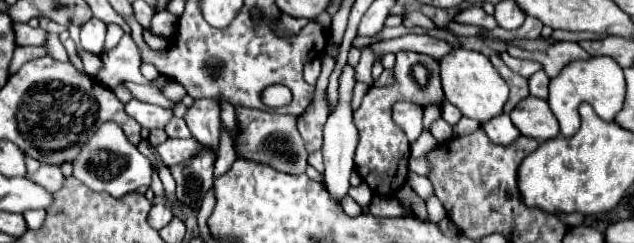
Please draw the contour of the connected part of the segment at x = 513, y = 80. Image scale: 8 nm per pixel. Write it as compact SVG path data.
M493 54L491 58L491 64L497 68L497 72L503 76L503 80L507 82L507 86L509 86L509 100L507 100L507 104L505 104L505 114L509 114L515 106L517 106L517 102L519 100L523 100L523 98L527 98L529 94L527 94L527 78L523 78L523 76L519 76L519 74L515 74L513 70L509 70L507 66L505 66L505 62L501 60L501 56L499 54Z

